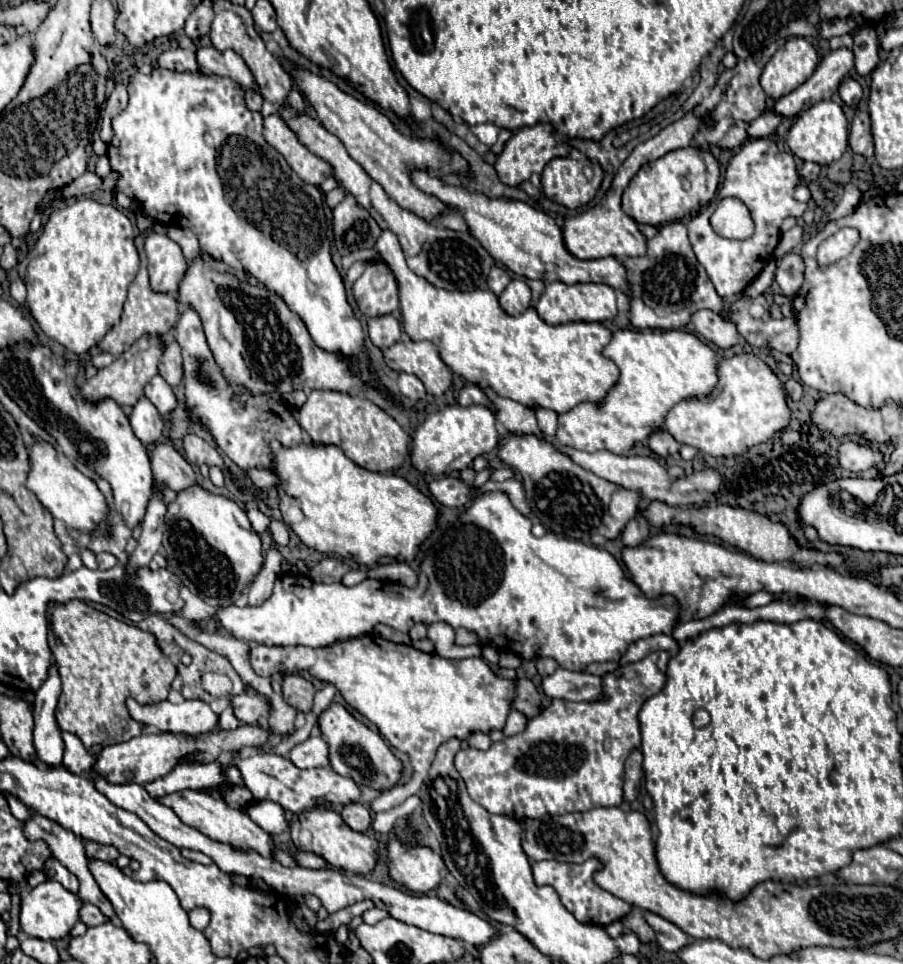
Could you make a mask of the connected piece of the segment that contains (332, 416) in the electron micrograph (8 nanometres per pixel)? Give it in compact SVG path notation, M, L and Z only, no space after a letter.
M312 391L306 403L298 409L298 423L316 445L338 445L348 459L368 471L392 471L408 457L408 435L384 409L366 397L338 393L338 391Z

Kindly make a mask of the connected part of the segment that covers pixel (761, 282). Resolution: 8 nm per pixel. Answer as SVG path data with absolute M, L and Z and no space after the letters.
M770 259L770 261L766 263L764 271L760 271L760 275L746 287L744 295L750 297L750 299L756 297L756 295L762 295L762 293L770 287L770 283L772 283L772 279L774 279L774 271L776 271L776 263L774 263L774 259Z

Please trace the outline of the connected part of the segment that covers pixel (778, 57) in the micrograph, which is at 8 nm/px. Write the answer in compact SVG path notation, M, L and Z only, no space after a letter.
M792 37L766 63L760 85L768 97L780 99L800 87L814 73L816 65L818 55L812 43L802 37Z

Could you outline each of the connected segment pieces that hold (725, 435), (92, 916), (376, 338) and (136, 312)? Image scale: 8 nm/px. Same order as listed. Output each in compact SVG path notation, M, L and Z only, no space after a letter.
M752 353L720 359L716 389L698 399L684 399L676 403L664 417L664 431L678 443L692 445L712 457L740 455L750 447L768 441L774 433L782 431L790 421L786 393L772 369Z
M84 903L82 911L80 911L80 921L86 925L86 927L94 927L94 925L102 925L108 921L108 917L92 903Z
M382 315L382 317L376 317L376 319L368 319L368 331L370 331L370 341L378 349L388 349L402 339L400 321L392 315Z
M140 233L136 237L136 249L138 249L138 255L140 255L140 269L138 269L138 275L134 277L134 281L130 283L128 287L128 297L124 301L124 309L122 309L122 317L120 321L100 339L98 347L102 351L108 351L112 353L114 357L118 357L122 351L126 351L132 343L136 343L140 339L140 335L144 333L150 333L150 335L162 335L162 333L168 333L176 319L178 319L178 301L172 297L172 295L166 295L166 293L154 293L150 289L150 283L148 283L148 271L146 271L146 255L144 255L144 239L146 239L148 233Z

